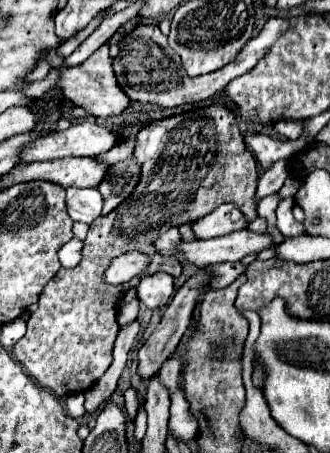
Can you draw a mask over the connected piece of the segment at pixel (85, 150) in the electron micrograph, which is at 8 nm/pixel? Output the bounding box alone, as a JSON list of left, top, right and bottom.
[20,122,116,162]

